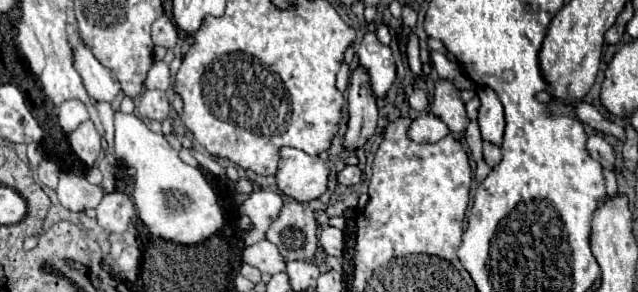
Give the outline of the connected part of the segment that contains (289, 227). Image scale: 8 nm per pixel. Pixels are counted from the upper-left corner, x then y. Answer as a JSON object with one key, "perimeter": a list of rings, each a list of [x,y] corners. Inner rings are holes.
{"perimeter":[[[286,200],[278,218],[270,224],[266,240],[276,244],[286,262],[290,260],[314,260],[318,246],[316,218],[304,202]]]}

